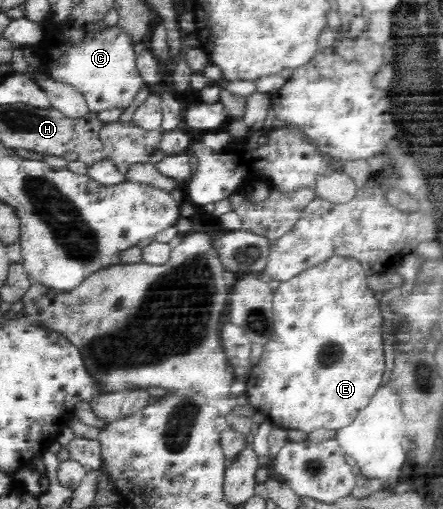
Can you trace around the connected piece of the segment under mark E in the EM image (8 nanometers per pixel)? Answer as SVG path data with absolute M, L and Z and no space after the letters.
M331 256L328 260L315 264L312 268L307 268L299 272L296 276L282 281L279 288L273 292L272 315L274 315L274 332L270 340L264 344L264 352L260 361L253 365L246 382L246 389L243 395L243 401L249 403L257 411L265 414L273 423L273 426L282 427L284 430L298 429L310 433L319 428L332 429L337 431L344 428L354 420L361 408L366 406L367 400L376 392L376 388L382 384L385 367L385 351L383 339L383 316L378 300L374 297L374 292L368 283L366 283L365 270L363 266L350 257Z

